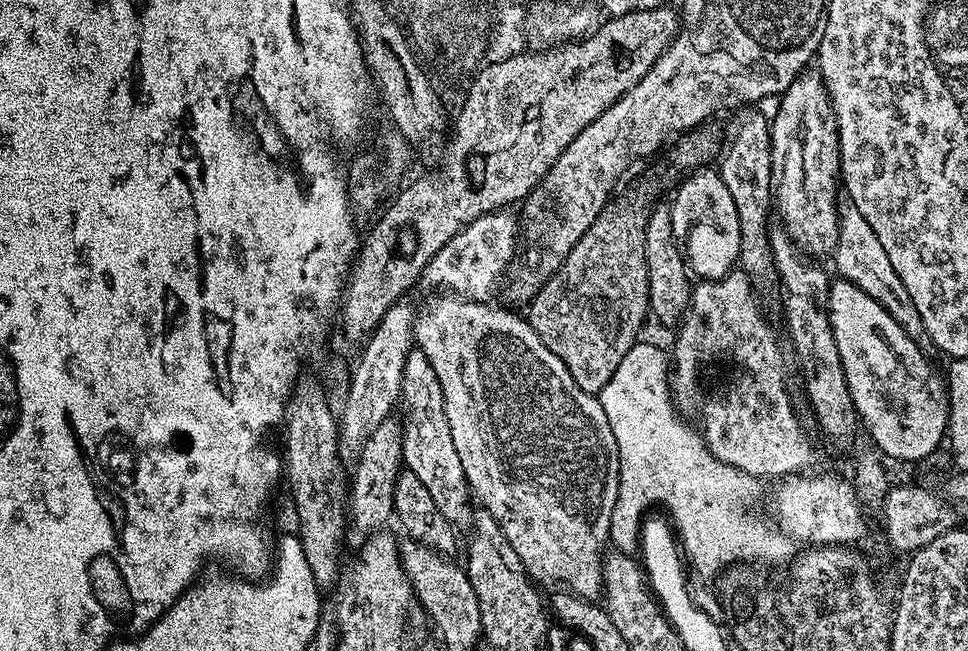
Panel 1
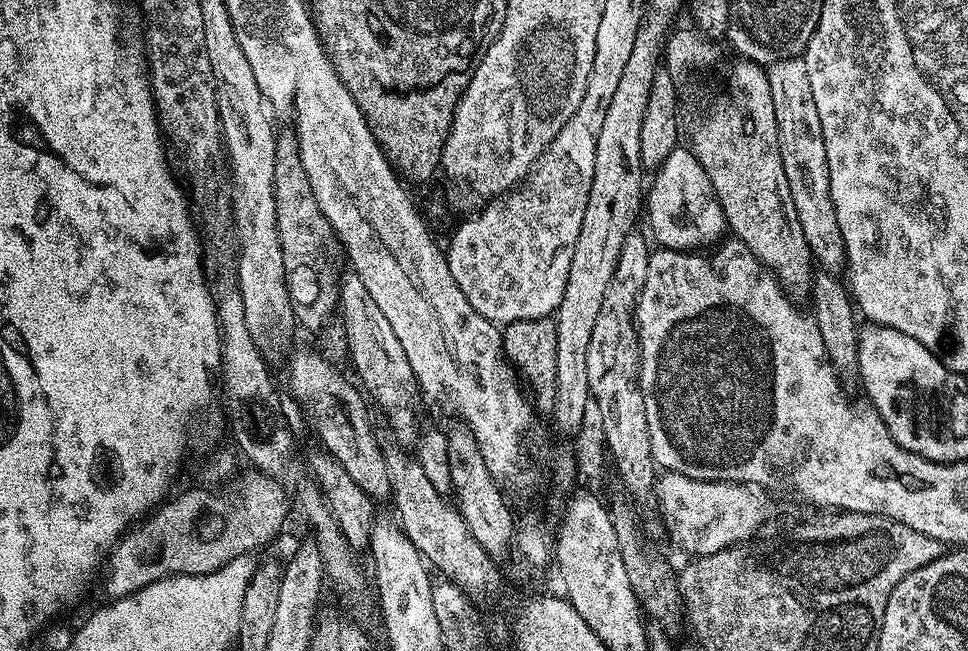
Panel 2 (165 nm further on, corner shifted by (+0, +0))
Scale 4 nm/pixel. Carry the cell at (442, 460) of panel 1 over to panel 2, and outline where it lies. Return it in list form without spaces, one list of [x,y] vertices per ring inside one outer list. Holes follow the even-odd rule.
[[[355,274],[339,281],[338,312],[344,315],[342,327],[348,342],[347,355],[352,356],[352,364],[360,375],[359,383],[366,389],[367,395],[376,399],[378,407],[384,411],[392,432],[396,435],[395,443],[400,446],[412,446],[418,440],[416,428],[416,412],[412,407],[418,397],[416,376],[410,370],[410,361],[406,359],[406,350],[402,350],[402,342],[398,342],[398,334],[394,334],[386,314],[370,298],[370,290],[362,286],[362,278]]]

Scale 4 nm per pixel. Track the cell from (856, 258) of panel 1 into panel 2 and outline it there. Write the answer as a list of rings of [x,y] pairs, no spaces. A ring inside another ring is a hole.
[[[791,56],[767,65],[766,71],[770,82],[770,94],[774,94],[774,118],[778,118],[778,150],[782,154],[782,170],[786,170],[786,182],[790,186],[790,198],[794,198],[794,210],[798,210],[798,222],[802,222],[802,234],[806,234],[806,242],[810,246],[813,259],[818,261],[819,267],[826,272],[839,273],[846,264],[844,243],[842,242],[842,232],[838,230],[838,216],[834,214],[834,202],[830,198],[830,166],[826,166],[826,142],[822,138],[822,121],[818,119],[818,105],[814,102],[810,77],[806,75],[806,62],[800,56]]]

